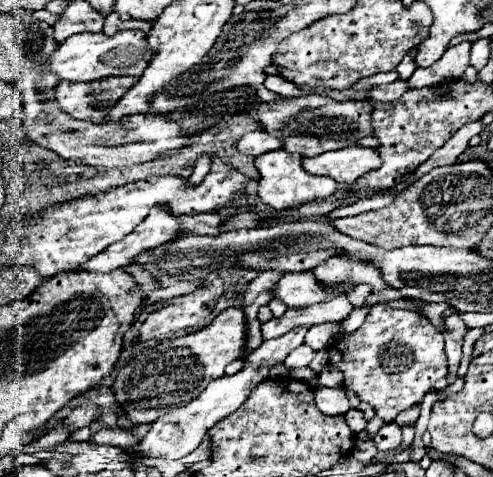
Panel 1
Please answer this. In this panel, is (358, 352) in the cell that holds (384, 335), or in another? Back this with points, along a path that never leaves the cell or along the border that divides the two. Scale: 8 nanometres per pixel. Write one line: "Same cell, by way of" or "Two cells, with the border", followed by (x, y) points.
Same cell, by way of (366, 352)

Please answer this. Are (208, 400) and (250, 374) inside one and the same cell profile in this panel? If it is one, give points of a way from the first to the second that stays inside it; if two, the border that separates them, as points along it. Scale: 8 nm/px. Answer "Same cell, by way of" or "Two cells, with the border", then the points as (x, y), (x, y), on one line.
Same cell, by way of (229, 389)

